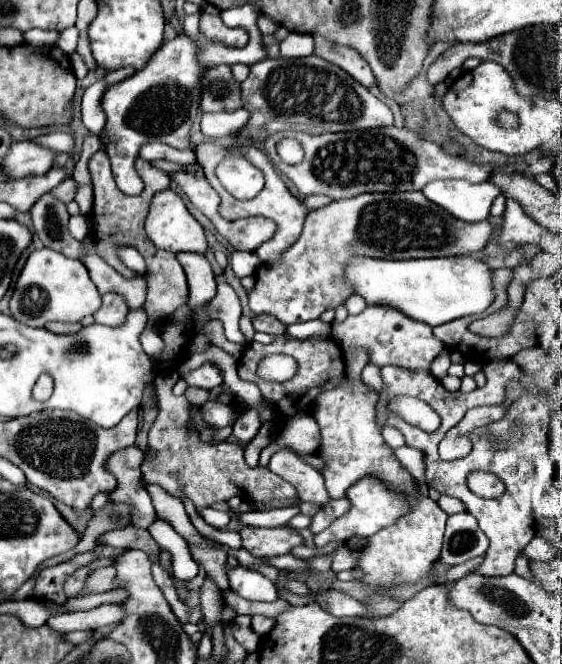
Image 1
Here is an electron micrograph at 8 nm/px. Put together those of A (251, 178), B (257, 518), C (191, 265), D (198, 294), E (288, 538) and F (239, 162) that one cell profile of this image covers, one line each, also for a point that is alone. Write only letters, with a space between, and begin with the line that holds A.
A F
B
C D
E

